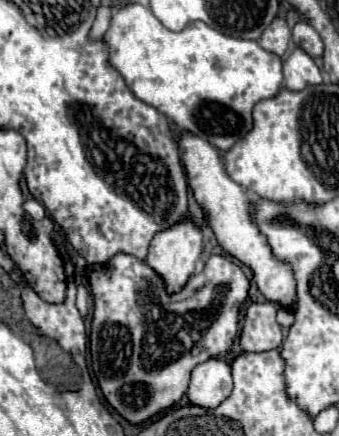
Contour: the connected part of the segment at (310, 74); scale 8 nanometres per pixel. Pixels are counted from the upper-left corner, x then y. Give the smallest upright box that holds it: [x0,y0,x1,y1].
[283,47,323,91]

